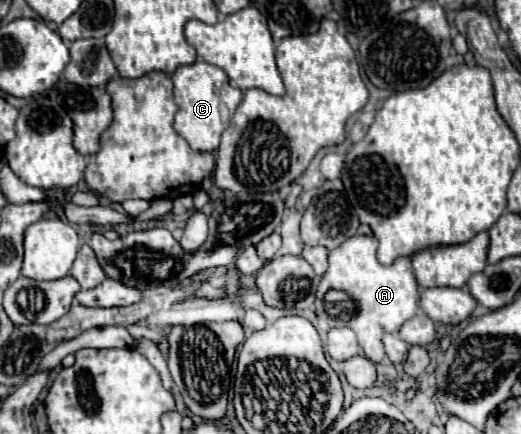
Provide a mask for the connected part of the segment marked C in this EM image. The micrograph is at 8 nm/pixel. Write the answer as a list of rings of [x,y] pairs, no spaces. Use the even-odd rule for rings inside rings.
[[[195,61],[193,65],[179,67],[173,73],[173,85],[173,99],[179,107],[175,115],[175,131],[183,139],[187,139],[191,149],[215,153],[219,147],[221,133],[229,127],[233,113],[243,99],[243,93],[229,85],[225,71],[219,71],[219,67],[213,67],[205,61]]]

